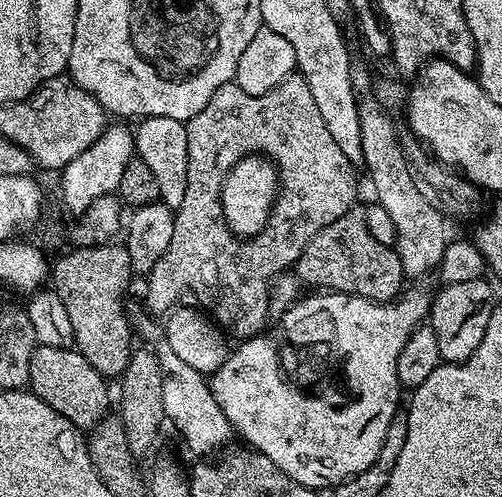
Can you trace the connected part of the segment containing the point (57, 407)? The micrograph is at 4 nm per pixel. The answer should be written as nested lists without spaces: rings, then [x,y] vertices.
[[[35,345],[28,386],[36,397],[44,400],[44,404],[48,404],[48,408],[60,412],[60,416],[64,416],[64,420],[68,420],[83,432],[89,431],[99,420],[107,417],[109,410],[106,409],[109,406],[111,409],[112,406],[112,398],[110,402],[110,394],[106,391],[107,379],[103,378],[100,372],[96,372],[96,368],[92,368],[92,364],[88,364],[88,360],[84,360],[84,356],[79,350],[73,348],[65,350],[64,348]]]

